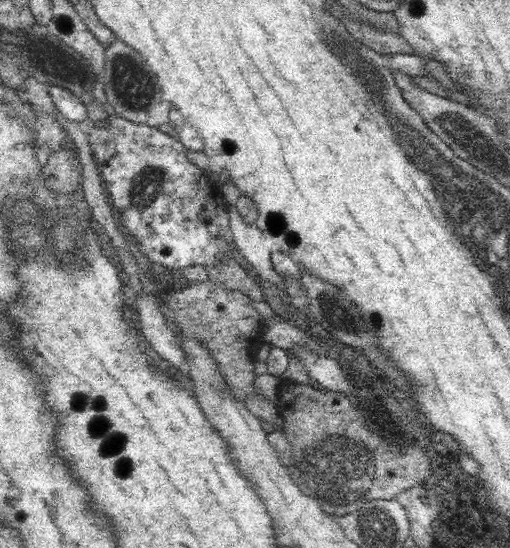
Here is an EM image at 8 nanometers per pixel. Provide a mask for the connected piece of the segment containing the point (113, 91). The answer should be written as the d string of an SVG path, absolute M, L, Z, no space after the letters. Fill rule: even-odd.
M116 39L105 49L102 80L105 84L105 99L109 107L114 108L115 115L134 124L146 124L152 128L169 123L172 106L162 97L162 88L158 84L156 73L132 46Z

